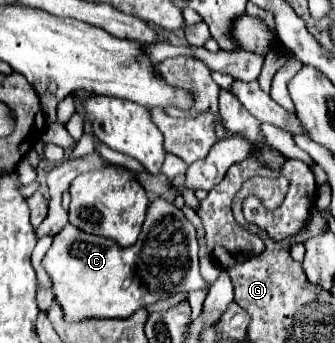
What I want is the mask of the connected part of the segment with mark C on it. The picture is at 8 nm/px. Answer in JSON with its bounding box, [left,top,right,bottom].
[42,198,206,322]

